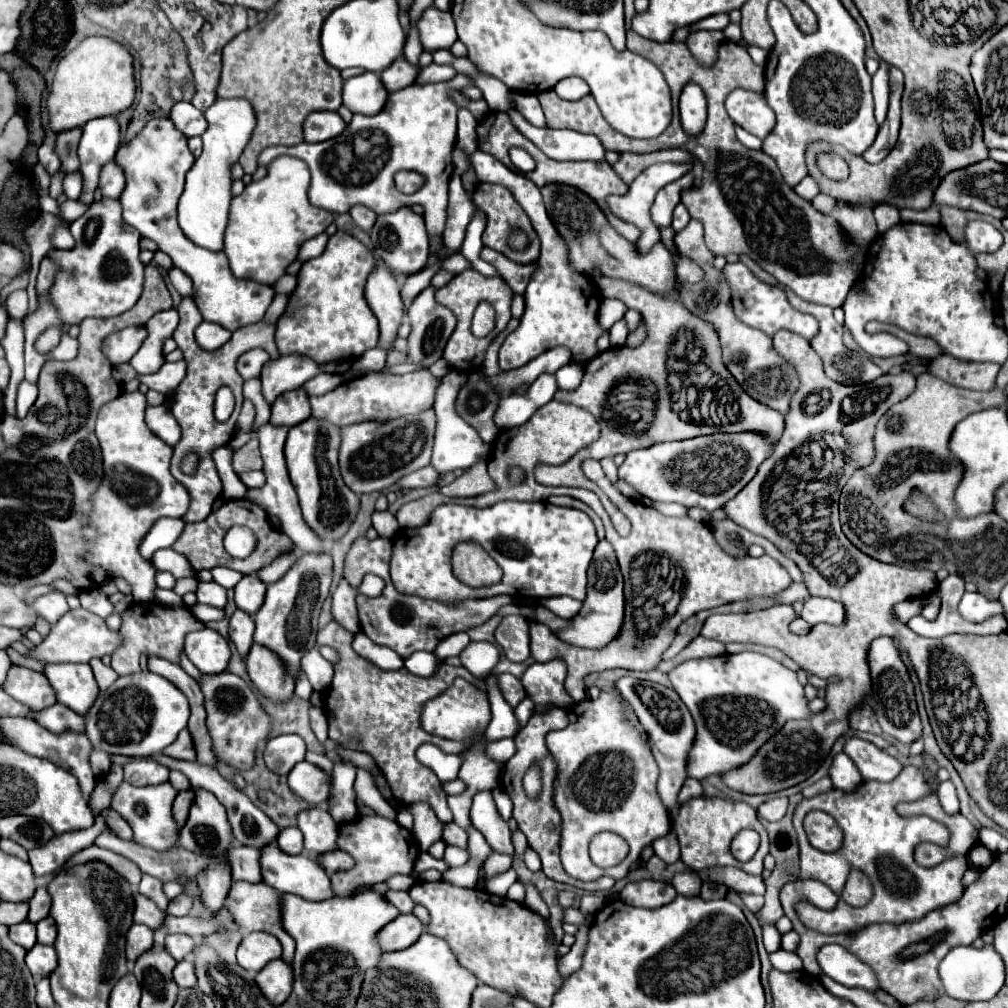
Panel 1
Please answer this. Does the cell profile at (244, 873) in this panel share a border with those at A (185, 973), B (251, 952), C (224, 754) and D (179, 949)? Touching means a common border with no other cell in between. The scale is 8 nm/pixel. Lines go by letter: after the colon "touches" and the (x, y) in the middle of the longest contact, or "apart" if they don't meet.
A: apart
B: apart
C: apart
D: apart

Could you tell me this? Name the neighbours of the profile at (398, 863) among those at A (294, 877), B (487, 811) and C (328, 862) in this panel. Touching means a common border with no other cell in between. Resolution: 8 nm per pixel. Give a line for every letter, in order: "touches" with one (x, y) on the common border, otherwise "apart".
A: touches (331, 886)
B: apart
C: touches (350, 856)

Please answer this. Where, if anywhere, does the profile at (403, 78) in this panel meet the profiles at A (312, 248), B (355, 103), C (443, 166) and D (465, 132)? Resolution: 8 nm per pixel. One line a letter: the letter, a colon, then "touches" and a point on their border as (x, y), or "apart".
A: apart
B: touches (382, 84)
C: touches (401, 88)
D: apart

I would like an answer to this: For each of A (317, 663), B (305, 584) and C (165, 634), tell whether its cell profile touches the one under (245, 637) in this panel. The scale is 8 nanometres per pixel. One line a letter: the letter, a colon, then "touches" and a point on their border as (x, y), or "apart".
A: apart
B: touches (254, 628)
C: apart

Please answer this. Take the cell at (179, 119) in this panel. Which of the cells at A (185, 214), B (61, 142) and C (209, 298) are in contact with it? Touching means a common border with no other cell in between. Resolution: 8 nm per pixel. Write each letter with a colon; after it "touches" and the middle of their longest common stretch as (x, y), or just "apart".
A: touches (206, 123)
B: apart
C: touches (177, 128)

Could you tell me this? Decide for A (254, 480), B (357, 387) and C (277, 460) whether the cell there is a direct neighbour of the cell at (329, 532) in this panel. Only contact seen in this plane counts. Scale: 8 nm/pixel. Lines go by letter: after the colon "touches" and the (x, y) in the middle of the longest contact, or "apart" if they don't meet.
A: apart
B: touches (326, 421)
C: touches (297, 494)

